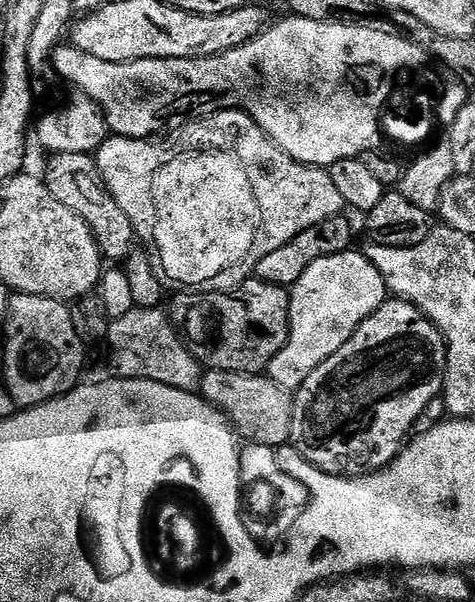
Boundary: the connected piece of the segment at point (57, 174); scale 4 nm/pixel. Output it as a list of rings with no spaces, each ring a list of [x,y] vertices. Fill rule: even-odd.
[[[89,153],[84,155],[60,155],[53,154],[46,165],[44,180],[48,191],[52,191],[55,199],[60,199],[68,211],[76,211],[88,225],[95,240],[98,241],[98,250],[103,258],[110,263],[125,262],[130,250],[135,248],[136,238],[132,223],[128,223],[128,217],[120,207],[116,207],[116,199],[106,189],[102,176],[98,170],[98,162]]]

